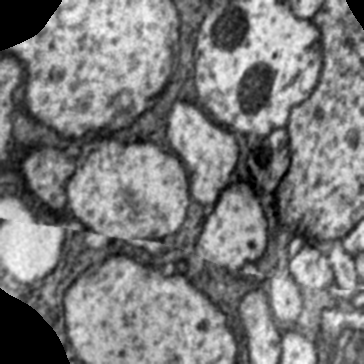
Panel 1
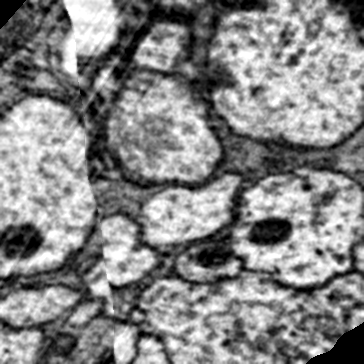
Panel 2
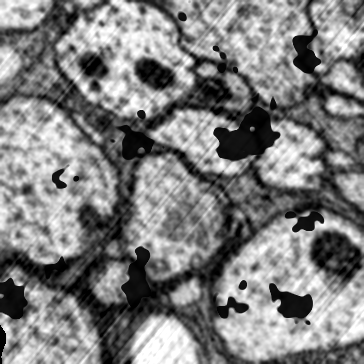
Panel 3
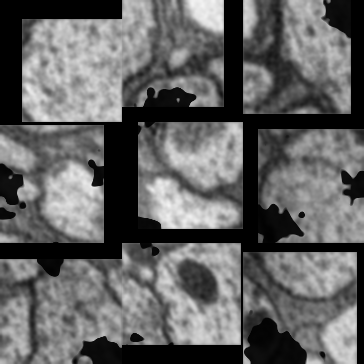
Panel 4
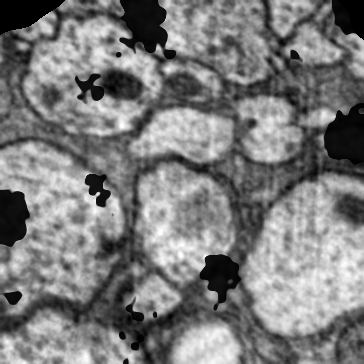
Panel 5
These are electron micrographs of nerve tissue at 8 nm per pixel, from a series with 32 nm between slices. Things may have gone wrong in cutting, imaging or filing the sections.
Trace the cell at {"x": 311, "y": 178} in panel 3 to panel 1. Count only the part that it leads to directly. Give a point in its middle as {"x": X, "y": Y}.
{"x": 235, "y": 232}

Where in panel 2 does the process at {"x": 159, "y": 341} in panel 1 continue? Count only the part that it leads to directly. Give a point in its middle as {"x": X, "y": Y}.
{"x": 24, "y": 202}

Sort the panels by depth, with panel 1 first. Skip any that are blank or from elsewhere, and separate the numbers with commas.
1, 4, 5, 2, 3

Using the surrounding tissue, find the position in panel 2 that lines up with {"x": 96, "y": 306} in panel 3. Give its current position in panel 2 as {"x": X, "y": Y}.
{"x": 166, "y": 15}

